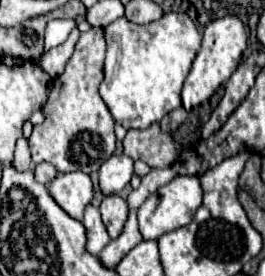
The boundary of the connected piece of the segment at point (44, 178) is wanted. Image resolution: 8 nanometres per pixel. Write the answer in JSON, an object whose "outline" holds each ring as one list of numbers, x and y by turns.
{"outline":[[42,162,42,164,38,164,38,166,36,166,36,180,38,180,40,184,48,186,54,178,56,178,56,168,54,168,52,164]]}

